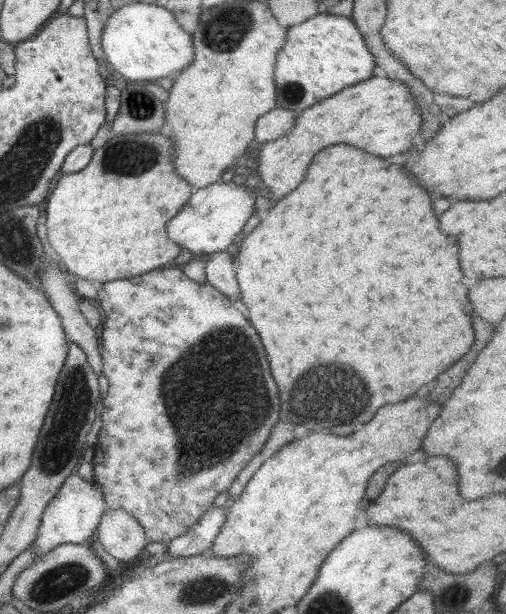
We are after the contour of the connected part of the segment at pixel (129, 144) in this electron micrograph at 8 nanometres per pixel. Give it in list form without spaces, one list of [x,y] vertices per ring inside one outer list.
[[[129,133],[113,135],[103,146],[95,149],[83,170],[59,175],[56,188],[44,202],[48,242],[61,256],[61,262],[75,277],[97,285],[112,280],[131,278],[152,270],[174,265],[182,248],[167,236],[167,223],[189,200],[194,189],[174,167],[172,144],[168,134]]]

